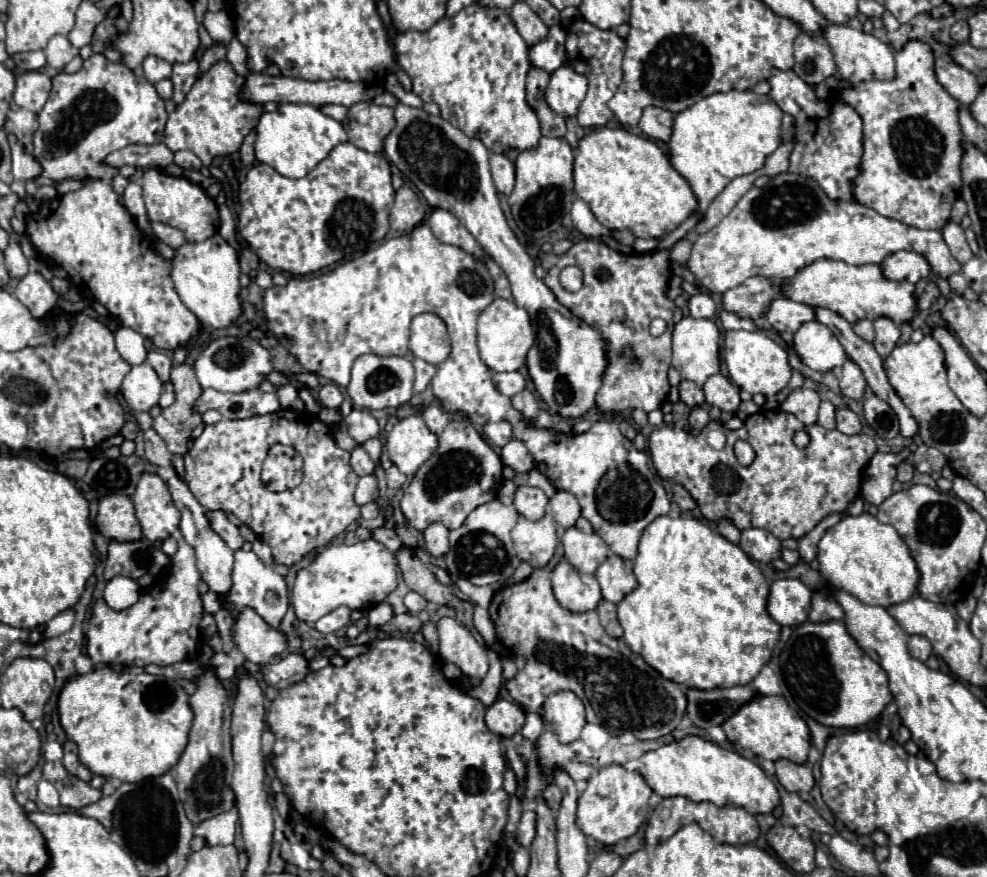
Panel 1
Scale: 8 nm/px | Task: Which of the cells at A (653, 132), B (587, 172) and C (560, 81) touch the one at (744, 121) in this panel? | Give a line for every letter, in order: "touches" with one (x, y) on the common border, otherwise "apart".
A: touches (670, 128)
B: touches (686, 180)
C: apart

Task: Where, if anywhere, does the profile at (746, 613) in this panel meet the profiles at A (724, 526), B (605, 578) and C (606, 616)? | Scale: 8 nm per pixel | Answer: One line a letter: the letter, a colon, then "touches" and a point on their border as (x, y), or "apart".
A: touches (724, 537)
B: touches (636, 580)
C: touches (618, 621)

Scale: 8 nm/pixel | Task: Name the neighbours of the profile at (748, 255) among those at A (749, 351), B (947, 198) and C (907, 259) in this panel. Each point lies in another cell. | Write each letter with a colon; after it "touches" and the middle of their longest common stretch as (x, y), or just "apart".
A: apart
B: touches (895, 218)
C: touches (912, 252)

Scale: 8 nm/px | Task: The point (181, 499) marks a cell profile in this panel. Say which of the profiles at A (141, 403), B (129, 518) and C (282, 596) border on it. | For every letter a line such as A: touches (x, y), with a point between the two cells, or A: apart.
A: apart
B: apart
C: touches (231, 576)

